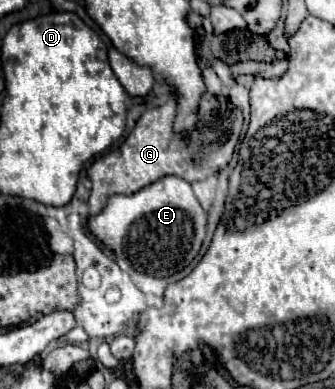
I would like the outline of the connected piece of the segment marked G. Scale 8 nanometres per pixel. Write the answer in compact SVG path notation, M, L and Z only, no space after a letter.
M170 97L168 103L156 109L148 109L138 119L136 127L118 149L102 155L98 161L90 165L88 169L88 177L92 181L92 191L88 199L90 215L96 215L106 205L110 195L136 193L142 187L166 175L178 175L190 183L200 181L206 179L212 171L220 171L228 165L242 129L242 113L238 109L226 103L224 97L202 97L200 123L190 143L184 143L180 137L174 135L172 131L174 117L176 117L176 101L174 97Z

